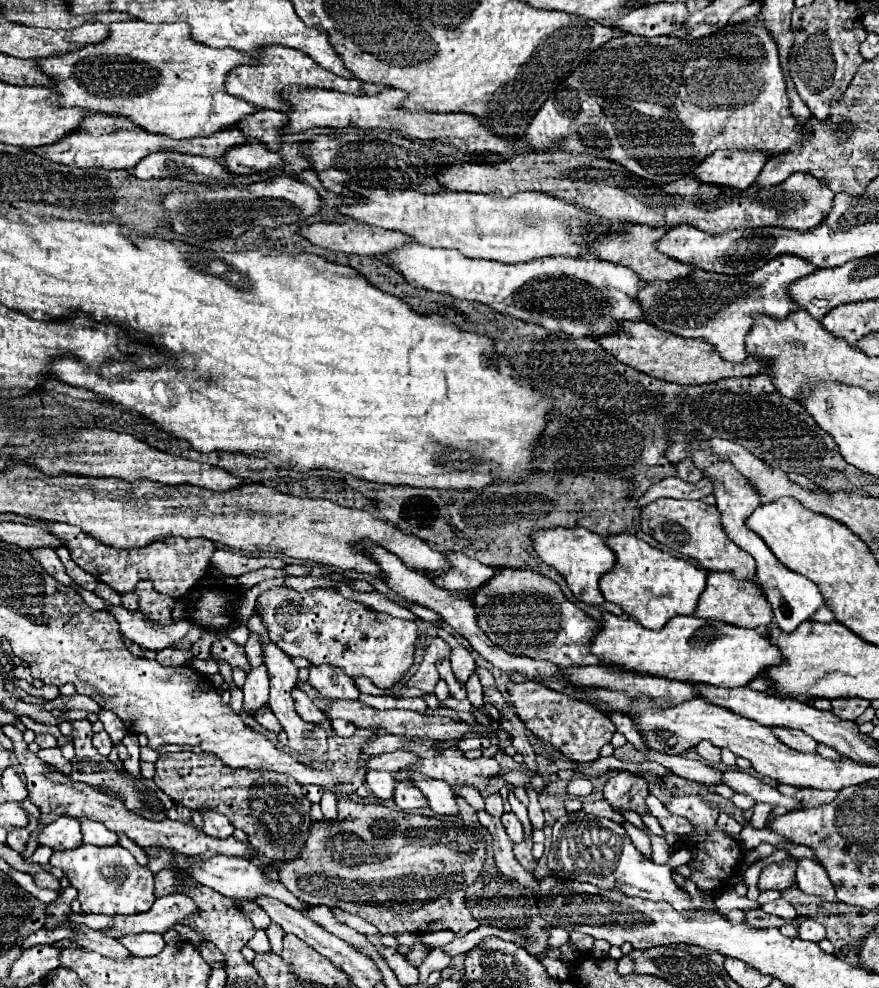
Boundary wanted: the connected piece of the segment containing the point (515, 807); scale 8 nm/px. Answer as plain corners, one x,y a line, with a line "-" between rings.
509,789
509,795
508,801
511,805
512,812
518,816
518,819
520,822
522,822
522,825
524,827
524,840
526,842
530,839
530,834
532,833
531,829
531,823
528,817
527,808
524,804
522,804
520,801
518,801
516,798
512,798
514,796
513,789

